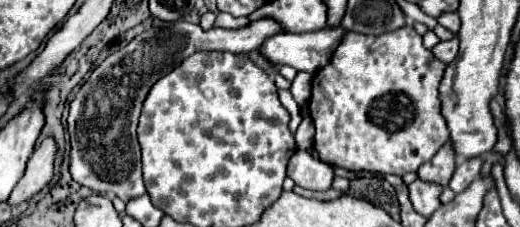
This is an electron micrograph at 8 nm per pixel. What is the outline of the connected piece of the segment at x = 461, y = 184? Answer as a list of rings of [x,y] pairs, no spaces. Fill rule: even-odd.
[[[478,158],[478,160],[462,160],[458,164],[452,180],[450,180],[450,188],[456,194],[464,192],[476,180],[476,176],[480,174],[480,168],[482,168],[482,158]]]

